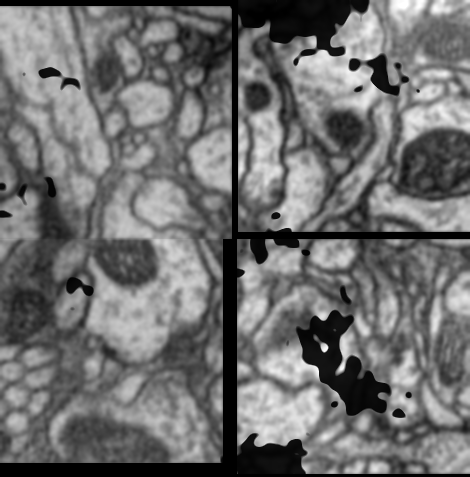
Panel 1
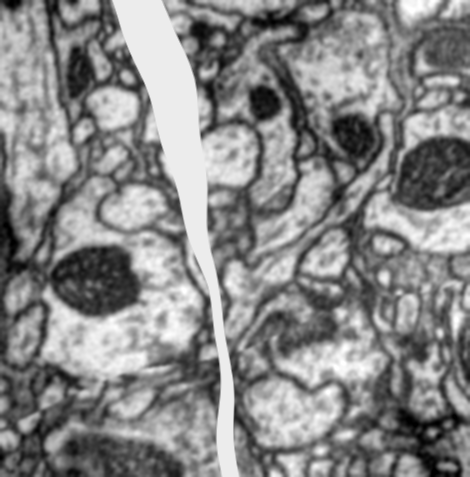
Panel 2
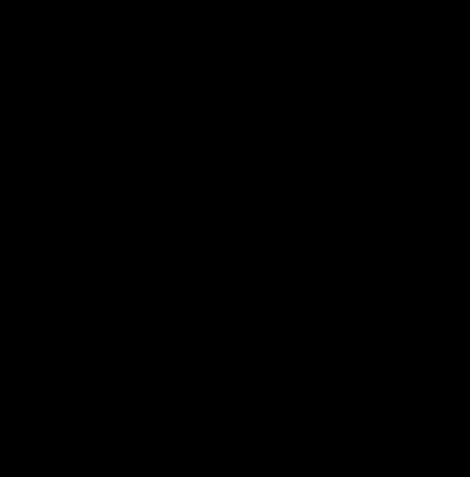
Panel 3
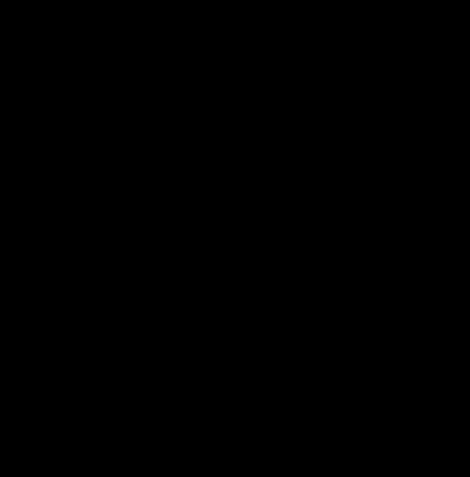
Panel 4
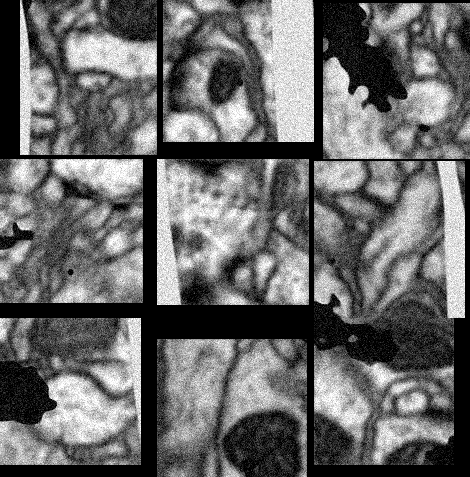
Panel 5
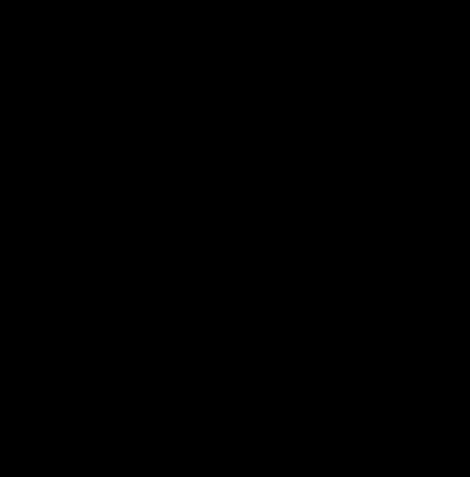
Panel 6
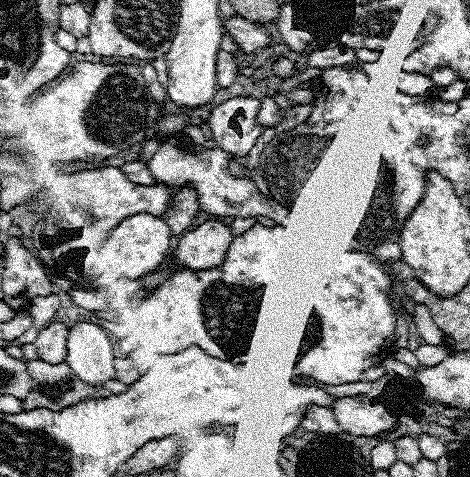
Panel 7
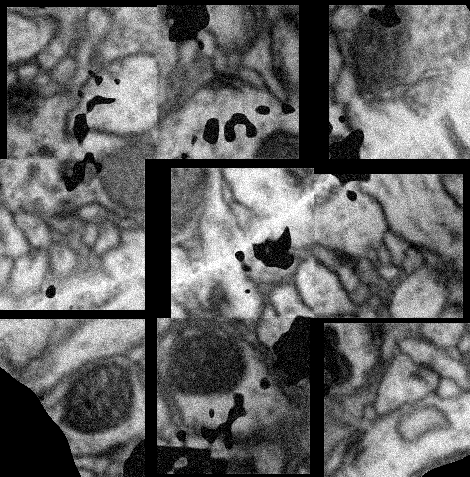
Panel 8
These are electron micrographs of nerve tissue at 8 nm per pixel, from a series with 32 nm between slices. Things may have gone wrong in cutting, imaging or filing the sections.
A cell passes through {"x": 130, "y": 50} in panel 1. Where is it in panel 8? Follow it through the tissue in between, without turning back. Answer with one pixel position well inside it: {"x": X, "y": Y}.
{"x": 444, "y": 330}

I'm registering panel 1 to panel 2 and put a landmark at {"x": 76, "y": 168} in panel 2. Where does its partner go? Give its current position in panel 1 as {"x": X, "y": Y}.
{"x": 110, "y": 164}

